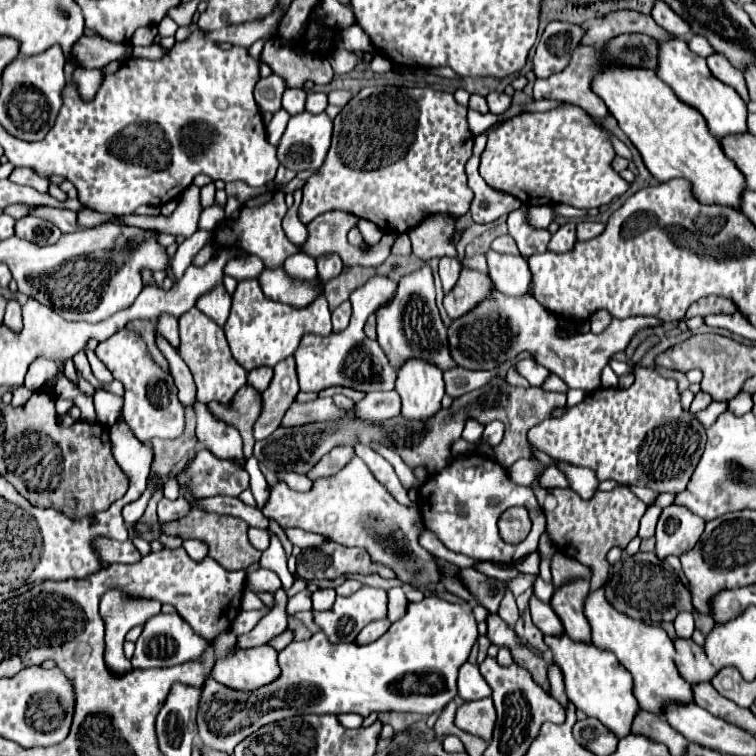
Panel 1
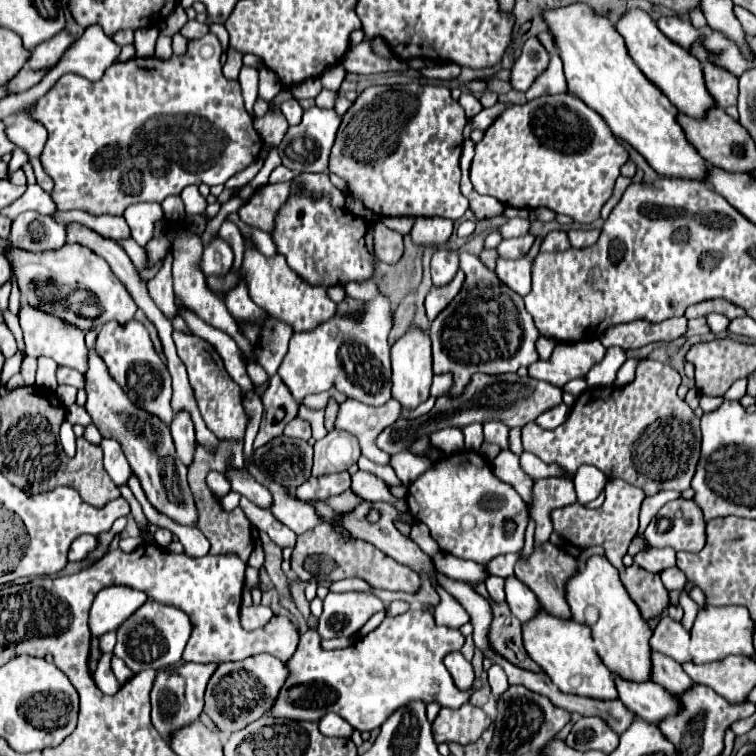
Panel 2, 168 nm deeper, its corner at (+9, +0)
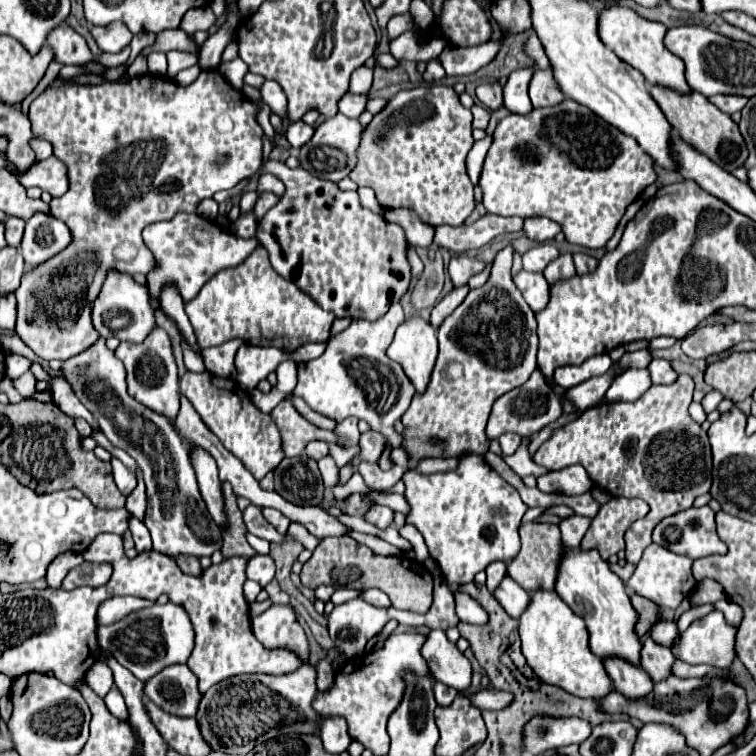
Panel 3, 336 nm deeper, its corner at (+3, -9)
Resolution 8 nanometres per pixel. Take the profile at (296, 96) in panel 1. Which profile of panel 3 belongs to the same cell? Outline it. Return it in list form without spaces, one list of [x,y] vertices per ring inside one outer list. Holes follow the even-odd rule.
[[[294,121],[288,131],[286,131],[286,139],[292,145],[292,149],[300,149],[302,145],[306,145],[314,135],[314,127],[306,125],[304,121]]]

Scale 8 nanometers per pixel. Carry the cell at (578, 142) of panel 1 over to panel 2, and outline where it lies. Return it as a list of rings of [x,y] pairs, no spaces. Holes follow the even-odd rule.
[[[566,92],[556,96],[540,96],[524,106],[508,108],[476,144],[470,168],[470,180],[476,192],[494,196],[514,208],[550,208],[556,214],[572,216],[576,222],[588,224],[600,216],[602,204],[610,198],[620,166],[628,160],[628,152],[614,138],[606,122],[588,108],[578,96]]]

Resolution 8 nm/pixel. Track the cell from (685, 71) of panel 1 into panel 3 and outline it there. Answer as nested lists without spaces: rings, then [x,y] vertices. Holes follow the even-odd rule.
[[[610,5],[598,13],[598,35],[602,43],[612,49],[622,61],[638,69],[646,77],[648,85],[668,85],[680,93],[690,93],[688,83],[684,81],[684,63],[680,63],[678,57],[670,55],[662,43],[666,35],[666,27],[662,23],[648,21],[630,7]]]

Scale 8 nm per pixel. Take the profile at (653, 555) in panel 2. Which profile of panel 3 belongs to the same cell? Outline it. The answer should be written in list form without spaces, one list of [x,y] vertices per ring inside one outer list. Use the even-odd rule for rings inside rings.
[[[652,543],[652,545],[646,547],[640,563],[636,565],[634,575],[628,579],[626,585],[634,593],[638,593],[638,595],[642,595],[642,597],[646,597],[650,601],[654,601],[662,609],[666,609],[666,607],[676,609],[682,603],[682,599],[690,597],[690,593],[694,591],[694,587],[692,587],[692,581],[694,581],[694,577],[692,577],[692,563],[694,561],[688,559],[686,555],[672,553],[672,551],[668,551],[668,549]]]

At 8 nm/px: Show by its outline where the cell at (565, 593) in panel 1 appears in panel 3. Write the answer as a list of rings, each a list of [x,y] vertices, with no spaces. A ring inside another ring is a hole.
[[[522,523],[520,529],[520,539],[522,539],[522,549],[520,553],[508,563],[508,575],[528,593],[532,589],[554,589],[554,579],[556,579],[556,569],[562,553],[562,539],[560,539],[560,529],[558,525],[550,523]]]

